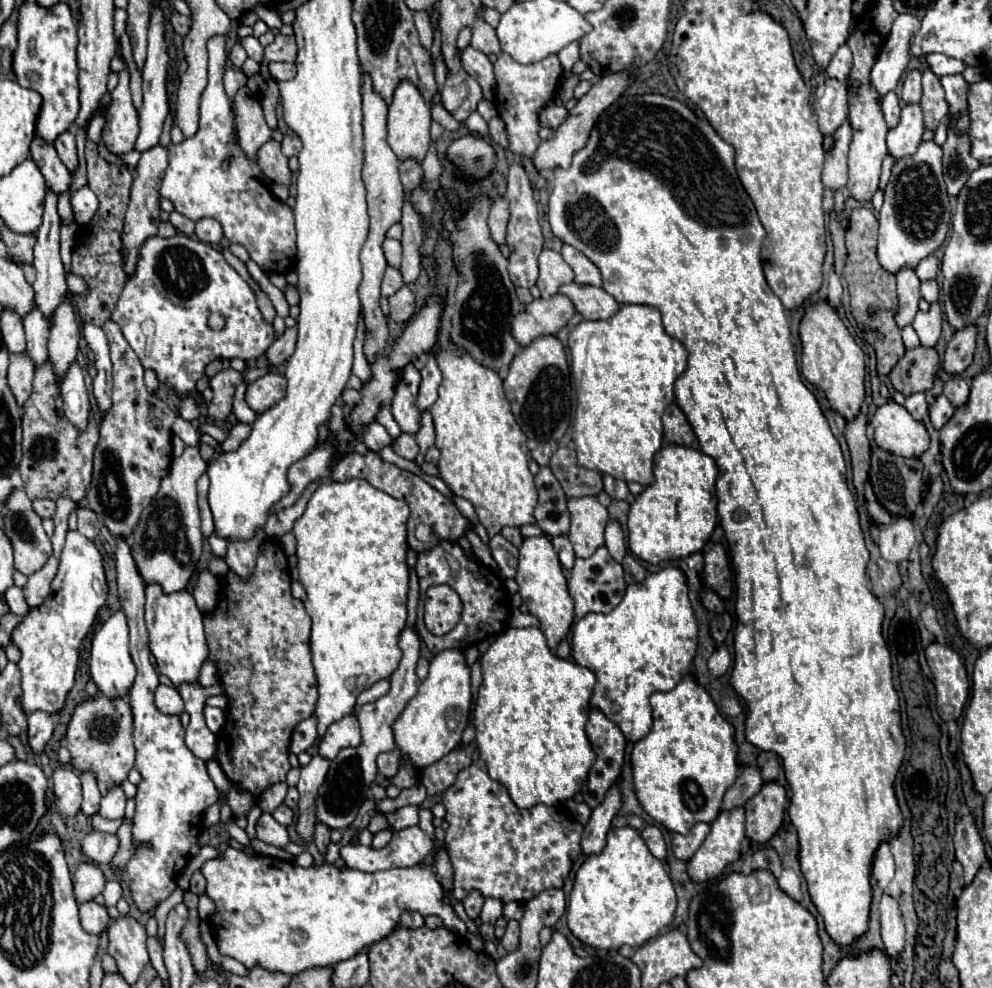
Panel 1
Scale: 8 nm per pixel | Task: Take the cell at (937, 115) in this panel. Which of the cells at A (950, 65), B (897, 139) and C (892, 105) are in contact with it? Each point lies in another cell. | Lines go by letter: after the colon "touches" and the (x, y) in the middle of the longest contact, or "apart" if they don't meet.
A: touches (932, 71)
B: touches (922, 115)
C: apart

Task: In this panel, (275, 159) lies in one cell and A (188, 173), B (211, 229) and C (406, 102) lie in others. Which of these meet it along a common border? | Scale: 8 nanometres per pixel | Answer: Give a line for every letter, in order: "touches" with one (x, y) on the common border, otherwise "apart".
A: touches (259, 167)
B: apart
C: apart

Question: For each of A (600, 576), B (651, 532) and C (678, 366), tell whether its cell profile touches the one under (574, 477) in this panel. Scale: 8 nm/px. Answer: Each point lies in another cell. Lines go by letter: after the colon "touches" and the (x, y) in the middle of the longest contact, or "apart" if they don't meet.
A: apart
B: apart
C: touches (581, 465)

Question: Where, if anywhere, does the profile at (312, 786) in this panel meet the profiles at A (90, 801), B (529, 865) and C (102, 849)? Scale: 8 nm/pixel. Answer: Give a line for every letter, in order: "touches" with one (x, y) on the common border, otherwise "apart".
A: apart
B: apart
C: apart

